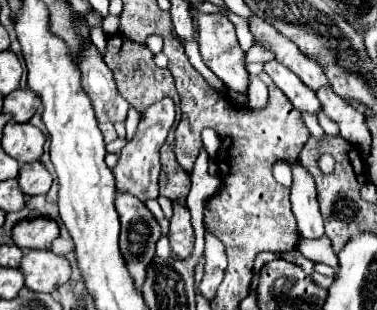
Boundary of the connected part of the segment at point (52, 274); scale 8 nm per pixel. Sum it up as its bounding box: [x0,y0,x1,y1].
[21,250,71,292]

